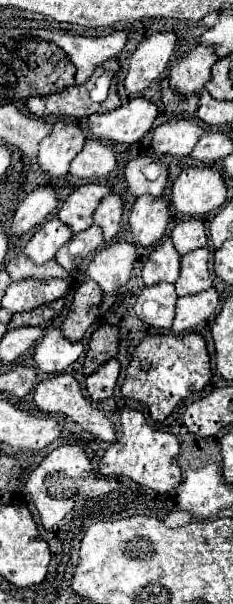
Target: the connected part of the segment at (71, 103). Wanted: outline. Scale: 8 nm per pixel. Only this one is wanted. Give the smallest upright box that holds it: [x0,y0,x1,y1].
[27,59,121,117]

